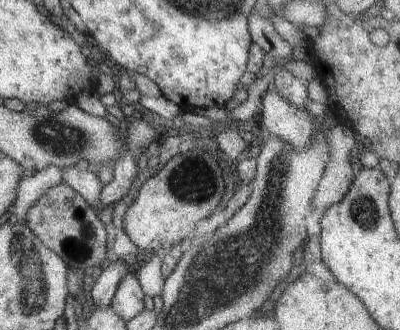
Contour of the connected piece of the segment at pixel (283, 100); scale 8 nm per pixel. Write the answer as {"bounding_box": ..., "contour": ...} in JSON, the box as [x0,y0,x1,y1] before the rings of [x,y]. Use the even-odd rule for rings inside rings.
{"bounding_box":[262,91,313,150],"contour":[[[269,91],[262,100],[262,129],[302,150],[312,140],[313,117],[305,108],[294,106],[286,97]]]}

